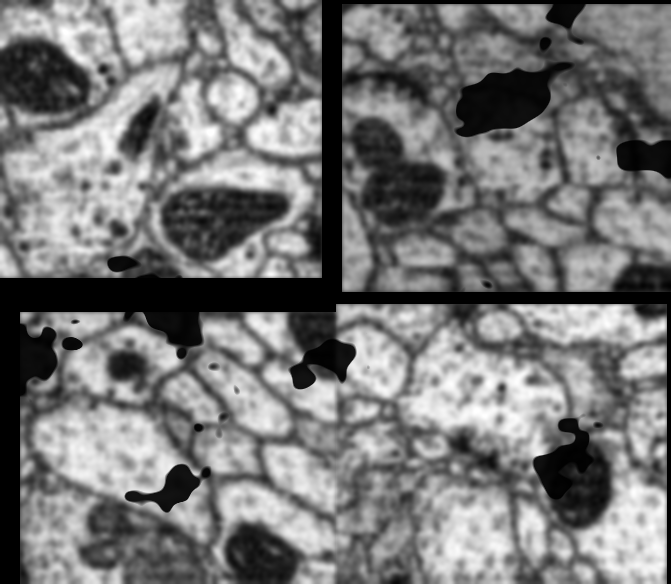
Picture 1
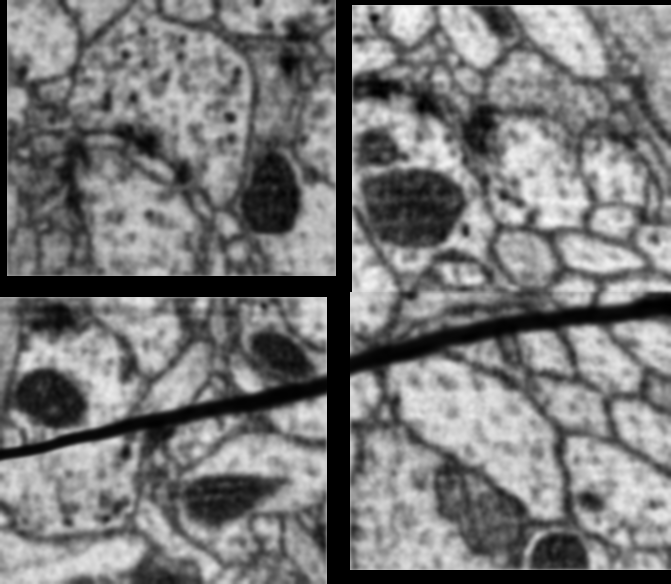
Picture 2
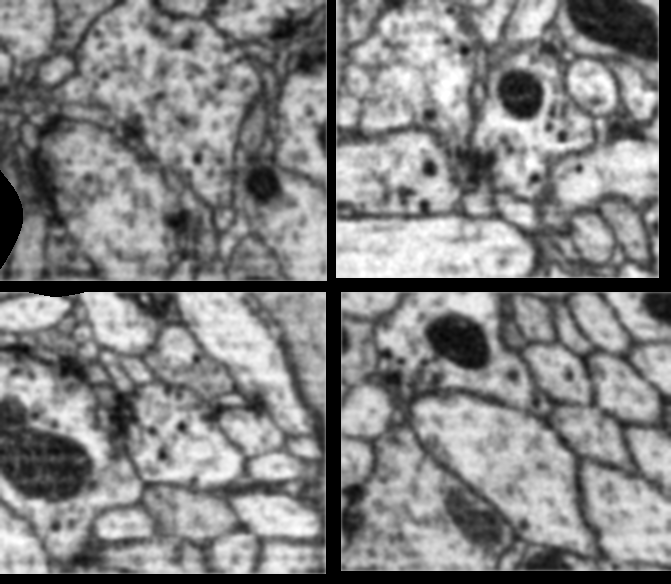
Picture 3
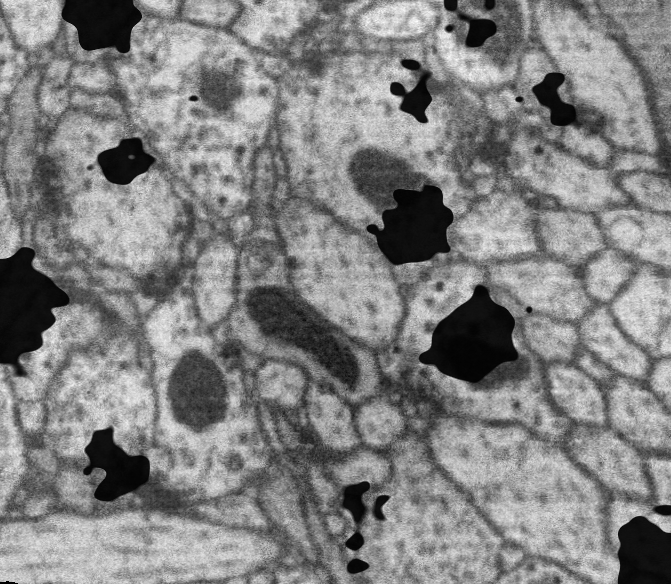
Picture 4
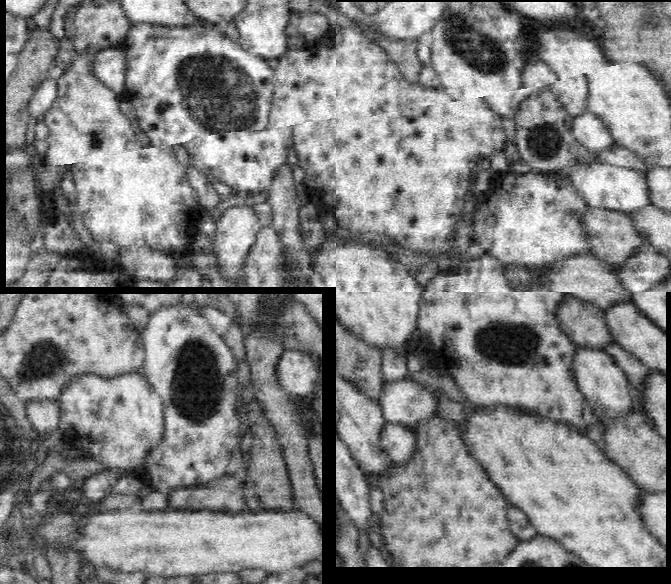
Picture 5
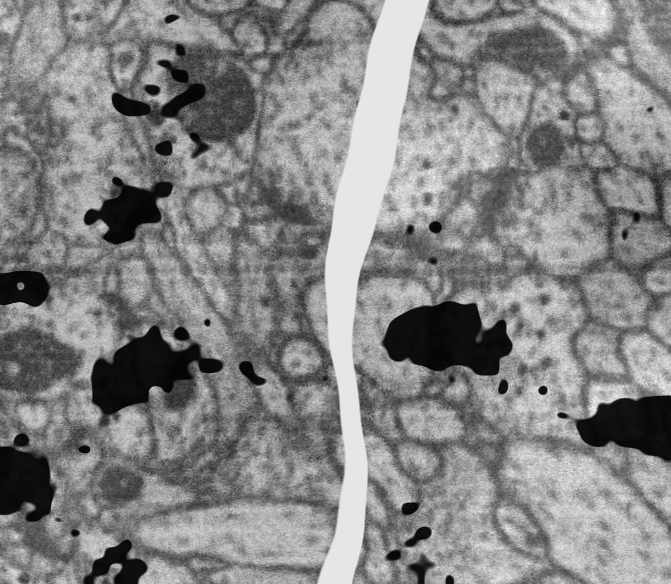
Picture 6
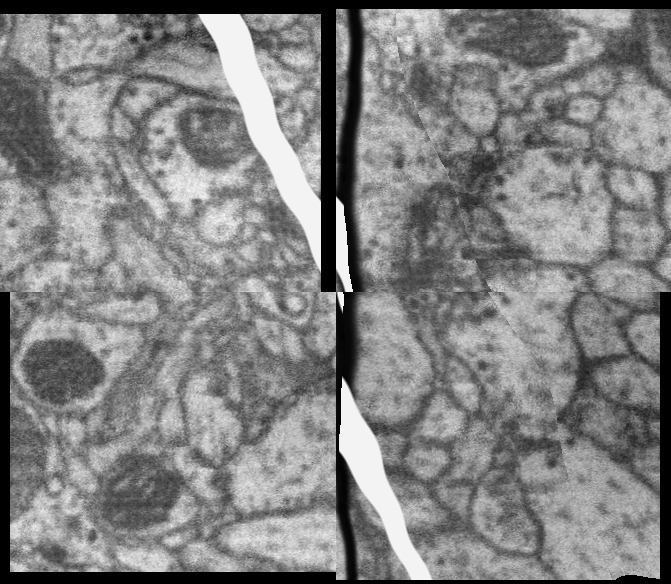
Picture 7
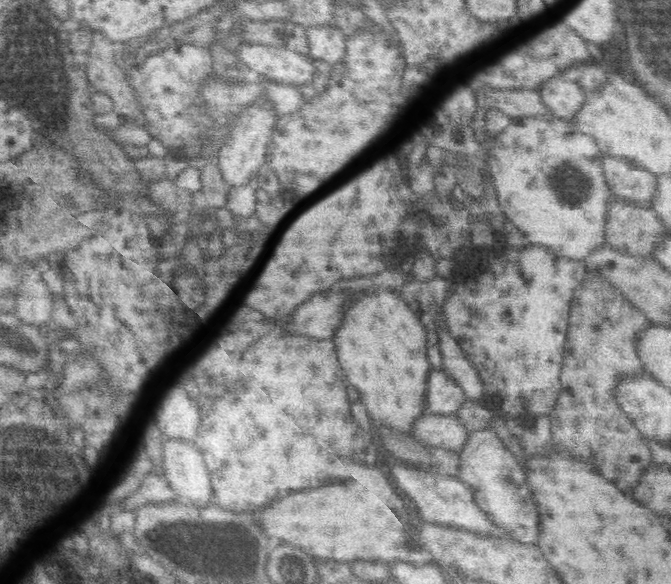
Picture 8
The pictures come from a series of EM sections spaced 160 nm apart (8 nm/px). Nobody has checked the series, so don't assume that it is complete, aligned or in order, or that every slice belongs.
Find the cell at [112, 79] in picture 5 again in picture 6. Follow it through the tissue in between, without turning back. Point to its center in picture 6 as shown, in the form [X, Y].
[129, 58]

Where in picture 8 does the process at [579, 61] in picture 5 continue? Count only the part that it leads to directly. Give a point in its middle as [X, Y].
[630, 125]

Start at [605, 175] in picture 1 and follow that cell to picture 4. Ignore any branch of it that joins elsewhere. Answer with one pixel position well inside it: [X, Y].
[578, 136]

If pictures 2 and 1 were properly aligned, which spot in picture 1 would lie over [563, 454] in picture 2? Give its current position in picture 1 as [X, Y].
[236, 505]

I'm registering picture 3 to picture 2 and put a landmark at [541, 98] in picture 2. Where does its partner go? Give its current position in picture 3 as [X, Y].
[178, 365]

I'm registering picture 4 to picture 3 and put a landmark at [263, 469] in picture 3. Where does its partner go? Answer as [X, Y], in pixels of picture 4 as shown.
[608, 187]

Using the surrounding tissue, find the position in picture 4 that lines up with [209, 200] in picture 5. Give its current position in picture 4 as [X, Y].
[190, 209]

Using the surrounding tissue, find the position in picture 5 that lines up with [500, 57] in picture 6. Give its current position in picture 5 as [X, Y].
[473, 59]

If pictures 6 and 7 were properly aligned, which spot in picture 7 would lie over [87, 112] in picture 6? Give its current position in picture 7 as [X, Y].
[79, 149]

